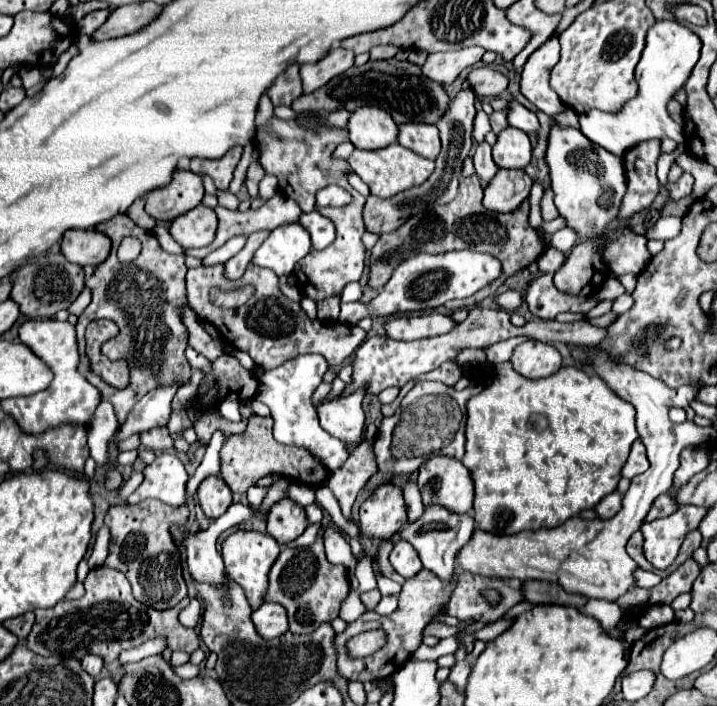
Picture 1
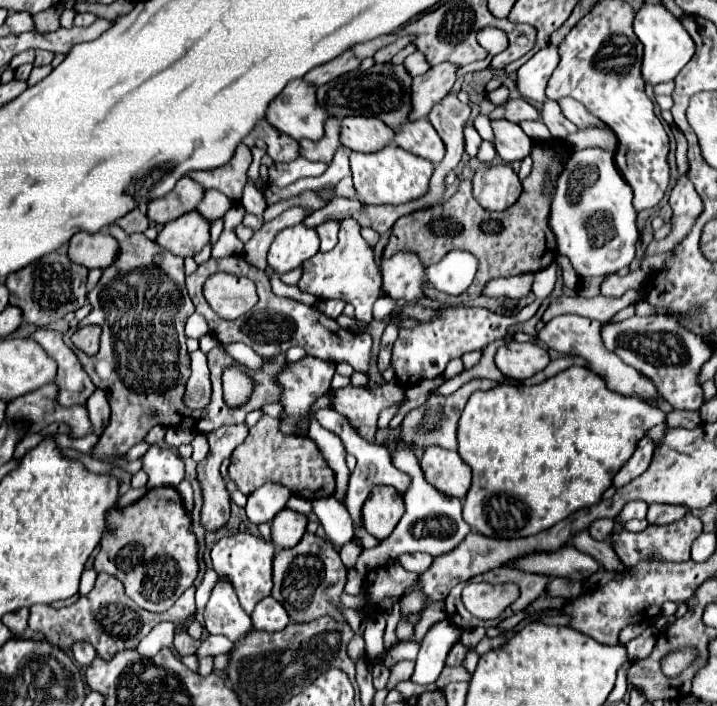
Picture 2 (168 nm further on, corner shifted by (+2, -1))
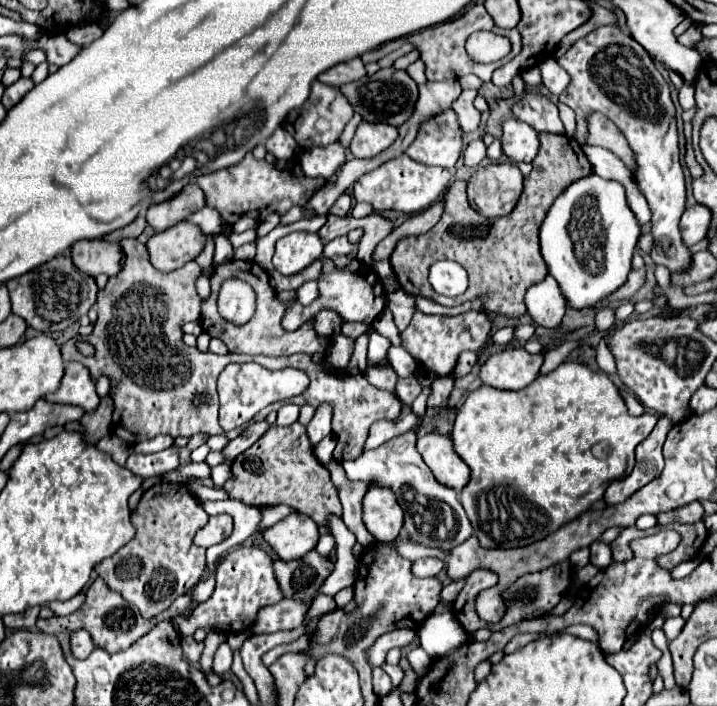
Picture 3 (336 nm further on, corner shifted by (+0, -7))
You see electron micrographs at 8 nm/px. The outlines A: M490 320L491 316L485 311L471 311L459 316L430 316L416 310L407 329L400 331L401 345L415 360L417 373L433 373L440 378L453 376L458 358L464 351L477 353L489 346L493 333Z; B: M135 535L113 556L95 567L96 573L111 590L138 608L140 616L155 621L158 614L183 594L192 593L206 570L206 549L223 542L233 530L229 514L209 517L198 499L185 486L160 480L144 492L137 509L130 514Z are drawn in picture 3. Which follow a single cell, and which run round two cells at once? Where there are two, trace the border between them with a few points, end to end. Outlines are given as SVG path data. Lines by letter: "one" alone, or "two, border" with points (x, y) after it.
A: one
B: two, border (210, 517), (193, 536), (193, 542), (205, 549)

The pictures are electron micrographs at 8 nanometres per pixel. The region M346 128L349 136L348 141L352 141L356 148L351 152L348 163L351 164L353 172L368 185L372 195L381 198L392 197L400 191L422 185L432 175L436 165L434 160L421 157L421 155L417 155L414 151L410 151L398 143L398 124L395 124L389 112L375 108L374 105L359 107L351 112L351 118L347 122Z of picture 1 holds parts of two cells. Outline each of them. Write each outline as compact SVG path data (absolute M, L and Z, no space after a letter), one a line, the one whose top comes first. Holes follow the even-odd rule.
M365 105L351 112L346 126L349 140L362 150L383 149L398 142L398 124L389 112Z
M398 142L383 147L383 149L362 150L356 148L348 158L353 172L368 185L372 195L386 198L405 191L409 188L422 185L429 178L436 163L432 159L426 159L410 151Z

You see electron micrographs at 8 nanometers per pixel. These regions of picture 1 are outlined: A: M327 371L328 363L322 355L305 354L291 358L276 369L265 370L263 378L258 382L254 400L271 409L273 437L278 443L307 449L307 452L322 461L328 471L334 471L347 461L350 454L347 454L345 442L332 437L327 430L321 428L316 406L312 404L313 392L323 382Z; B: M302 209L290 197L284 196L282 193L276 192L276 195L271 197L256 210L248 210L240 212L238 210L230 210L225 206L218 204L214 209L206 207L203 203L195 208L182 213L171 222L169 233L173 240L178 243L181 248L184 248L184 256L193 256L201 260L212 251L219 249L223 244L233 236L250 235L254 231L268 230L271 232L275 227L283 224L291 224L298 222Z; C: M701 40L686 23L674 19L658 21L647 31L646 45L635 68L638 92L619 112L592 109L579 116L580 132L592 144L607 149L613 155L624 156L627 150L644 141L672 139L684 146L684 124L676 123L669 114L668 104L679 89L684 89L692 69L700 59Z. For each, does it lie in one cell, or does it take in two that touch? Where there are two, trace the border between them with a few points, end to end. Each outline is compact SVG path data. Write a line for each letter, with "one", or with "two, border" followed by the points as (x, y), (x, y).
A: one
B: two, border (215, 210), (217, 228), (211, 242), (204, 246), (189, 247), (184, 250)
C: one

